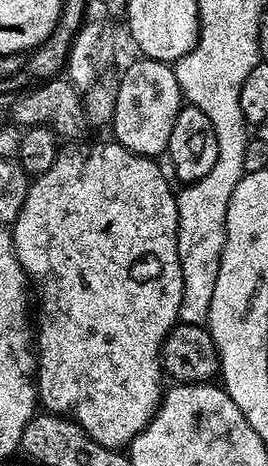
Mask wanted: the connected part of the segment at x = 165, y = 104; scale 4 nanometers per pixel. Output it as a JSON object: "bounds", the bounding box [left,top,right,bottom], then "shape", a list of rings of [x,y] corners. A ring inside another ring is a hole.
{"bounds":[110,58,184,158],"shape":[[[139,58],[136,64],[131,64],[124,70],[123,76],[118,77],[119,89],[117,90],[117,106],[110,122],[110,131],[115,131],[114,143],[127,148],[138,156],[150,156],[159,158],[163,151],[170,149],[175,135],[175,123],[184,103],[182,92],[177,86],[174,67],[170,63],[161,60],[149,60]]]}

